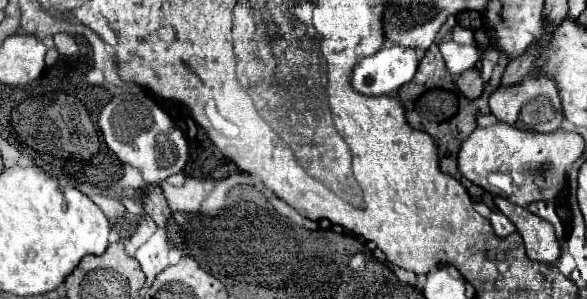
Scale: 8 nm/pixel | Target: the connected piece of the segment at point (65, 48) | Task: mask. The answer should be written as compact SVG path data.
M56 34L54 42L56 42L58 52L64 54L64 56L72 56L72 54L78 52L78 44L76 44L76 40L70 34Z

